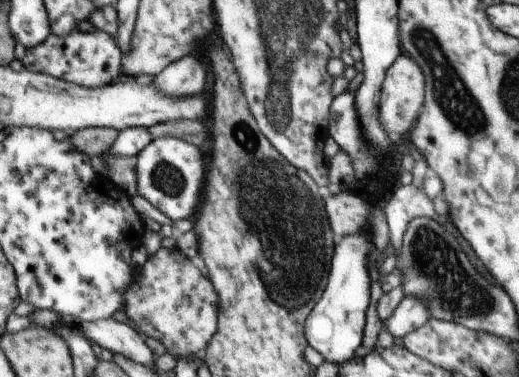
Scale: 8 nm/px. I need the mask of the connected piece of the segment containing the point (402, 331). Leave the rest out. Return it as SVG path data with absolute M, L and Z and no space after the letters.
M407 296L399 302L393 316L382 322L382 326L385 326L385 330L389 330L389 334L394 338L402 338L408 332L427 324L431 319L425 300L417 296Z

